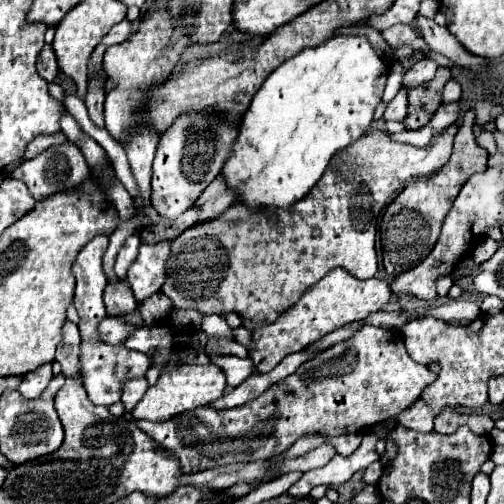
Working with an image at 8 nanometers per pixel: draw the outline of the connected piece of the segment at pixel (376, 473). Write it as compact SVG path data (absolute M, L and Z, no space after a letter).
M378 461L378 463L372 463L372 465L366 467L366 471L364 471L364 475L362 475L362 481L364 481L366 485L370 485L370 483L378 483L380 475L382 475L382 463Z

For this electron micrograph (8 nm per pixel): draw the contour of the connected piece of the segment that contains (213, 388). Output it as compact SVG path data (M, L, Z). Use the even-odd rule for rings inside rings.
M214 363L180 365L180 367L174 367L166 373L162 373L158 377L156 385L146 389L144 397L132 409L132 417L134 419L148 419L148 421L166 421L166 419L170 419L182 411L208 405L210 401L222 397L224 389L226 389L226 375L218 365L214 365Z

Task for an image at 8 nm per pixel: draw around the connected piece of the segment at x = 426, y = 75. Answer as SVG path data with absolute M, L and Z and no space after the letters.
M426 57L406 71L402 85L406 85L410 89L410 87L416 87L416 83L428 83L430 79L434 79L436 69L438 69L438 63L434 59Z

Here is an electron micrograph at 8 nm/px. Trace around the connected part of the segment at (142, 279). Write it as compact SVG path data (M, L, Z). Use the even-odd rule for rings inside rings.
M160 241L154 245L141 243L137 258L126 276L137 303L144 301L152 291L161 291L166 276L168 251L170 241Z

